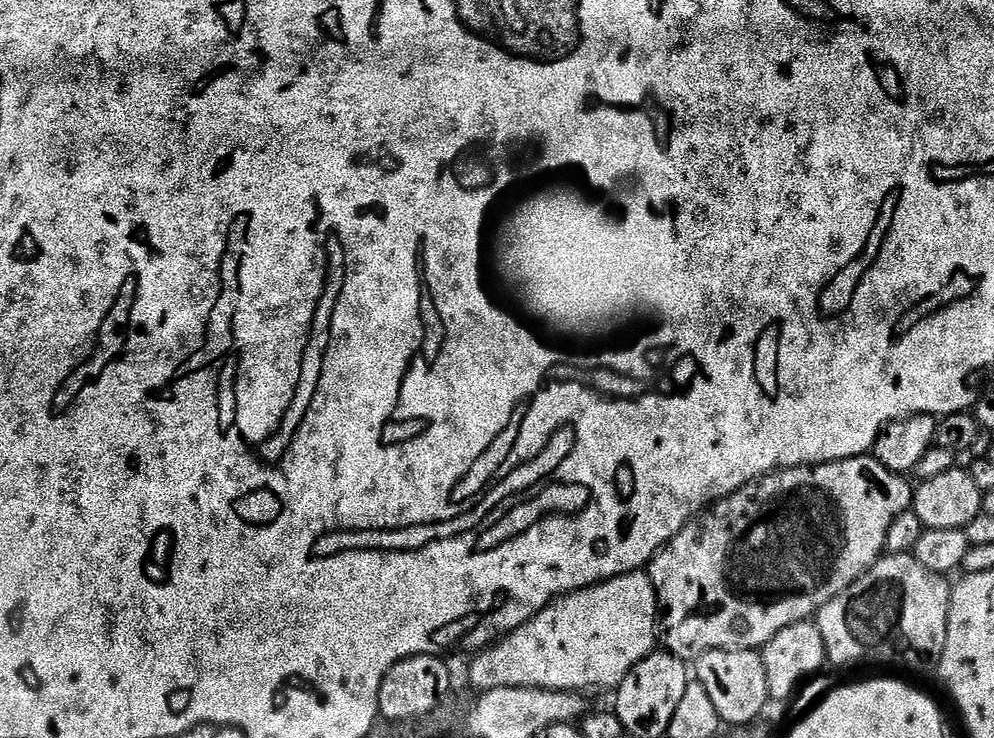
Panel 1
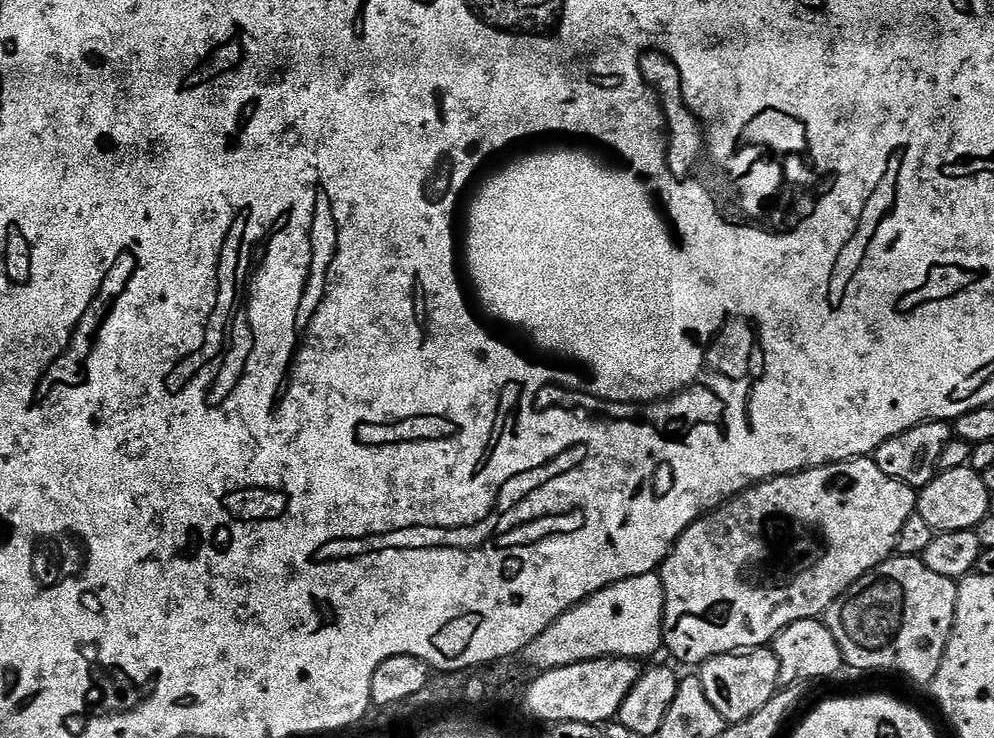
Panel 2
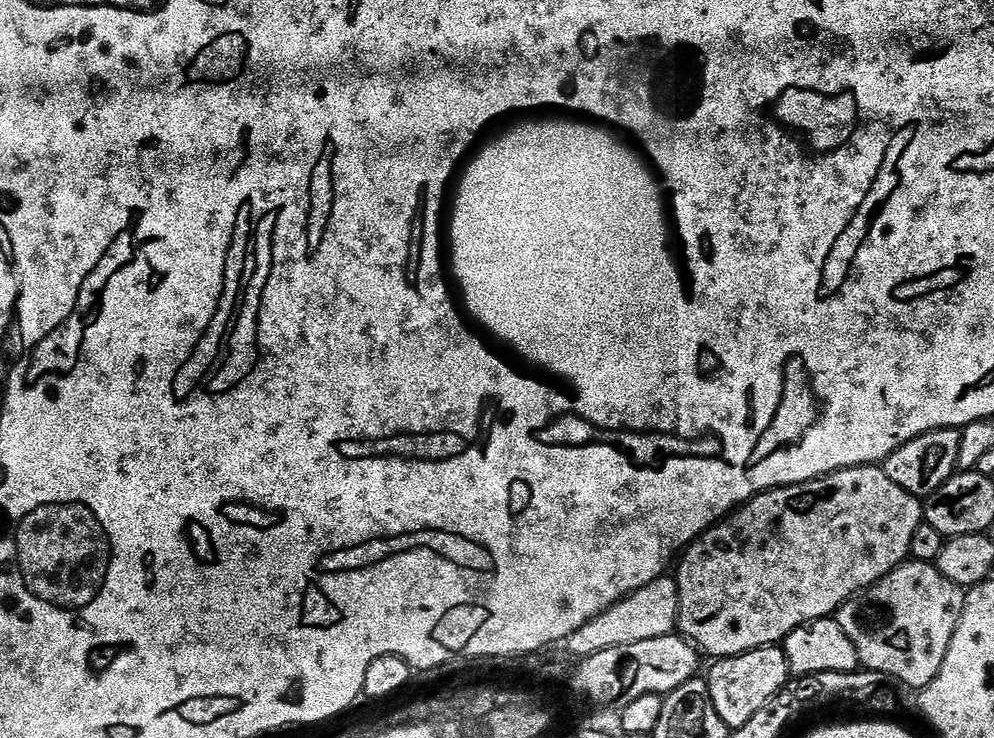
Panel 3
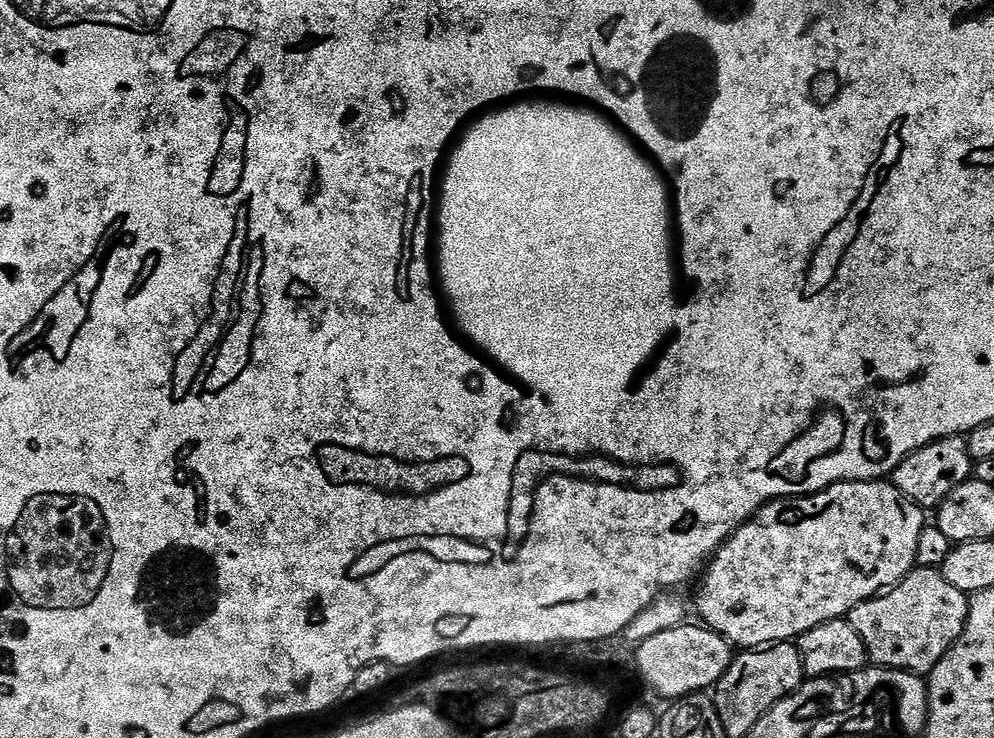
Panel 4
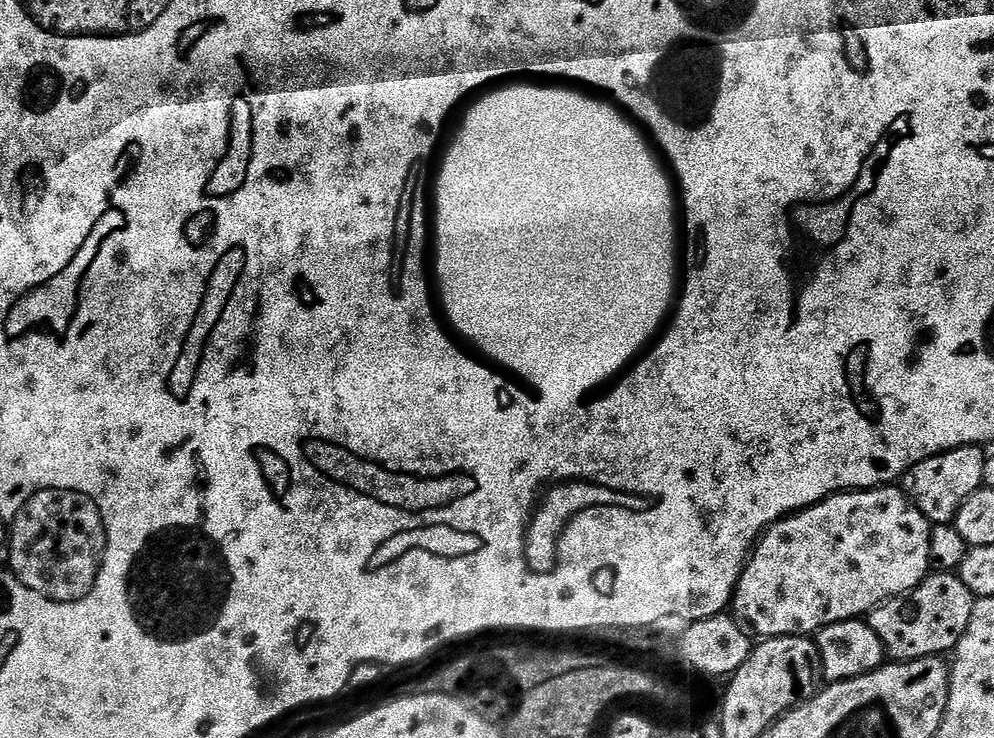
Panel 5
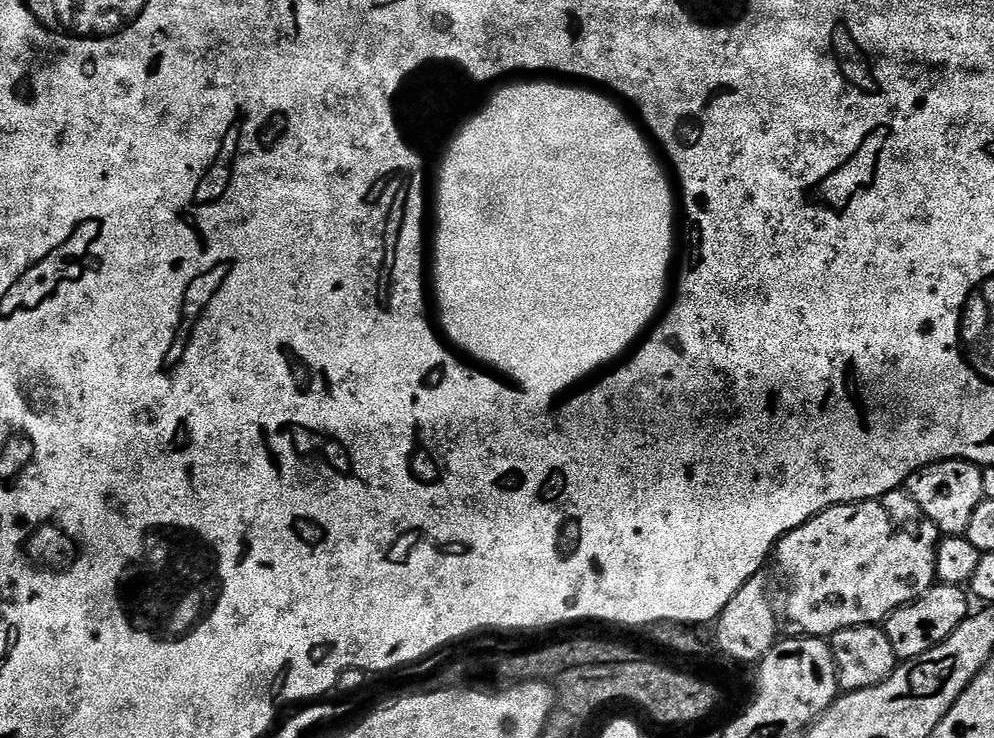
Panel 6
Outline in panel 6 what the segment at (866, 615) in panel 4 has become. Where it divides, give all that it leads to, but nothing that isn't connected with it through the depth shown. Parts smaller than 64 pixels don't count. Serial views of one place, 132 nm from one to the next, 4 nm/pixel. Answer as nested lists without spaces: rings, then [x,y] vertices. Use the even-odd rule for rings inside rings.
[[[937,582],[932,585],[930,590],[926,590],[926,594],[922,594],[914,602],[910,602],[889,614],[882,627],[886,638],[890,638],[890,646],[894,646],[897,661],[913,660],[922,654],[926,654],[926,650],[934,650],[934,646],[946,642],[946,638],[950,638],[950,634],[954,634],[954,630],[958,630],[958,626],[962,626],[964,619],[970,615],[968,600],[970,601],[969,593],[963,587]]]

